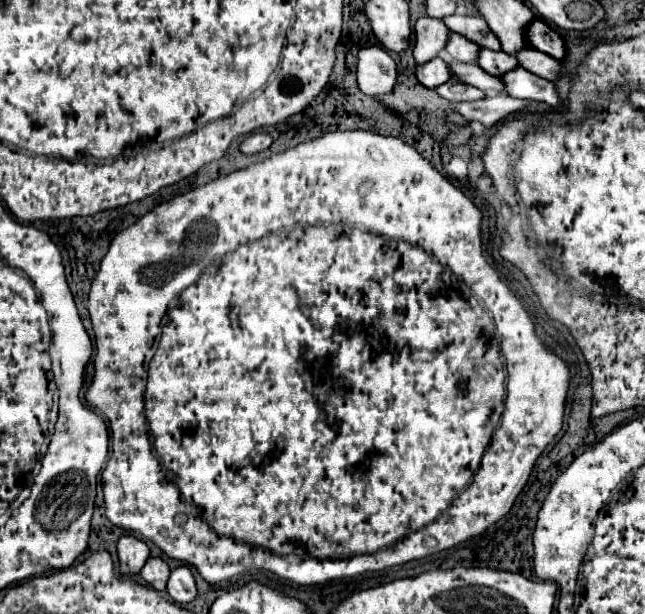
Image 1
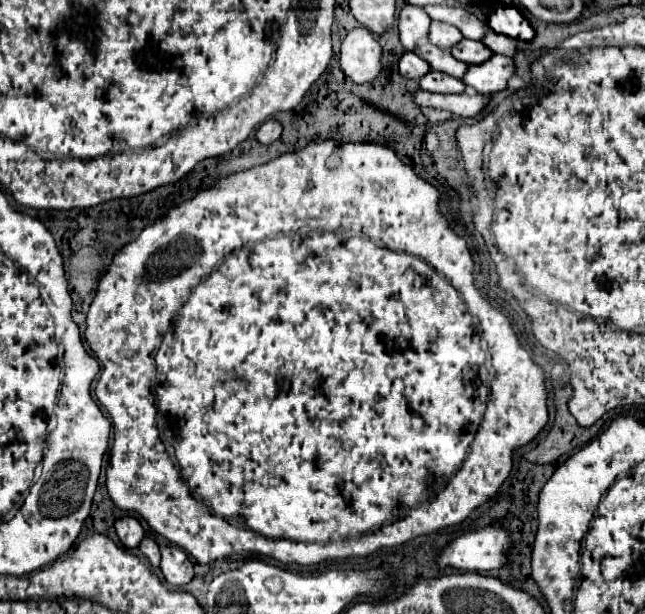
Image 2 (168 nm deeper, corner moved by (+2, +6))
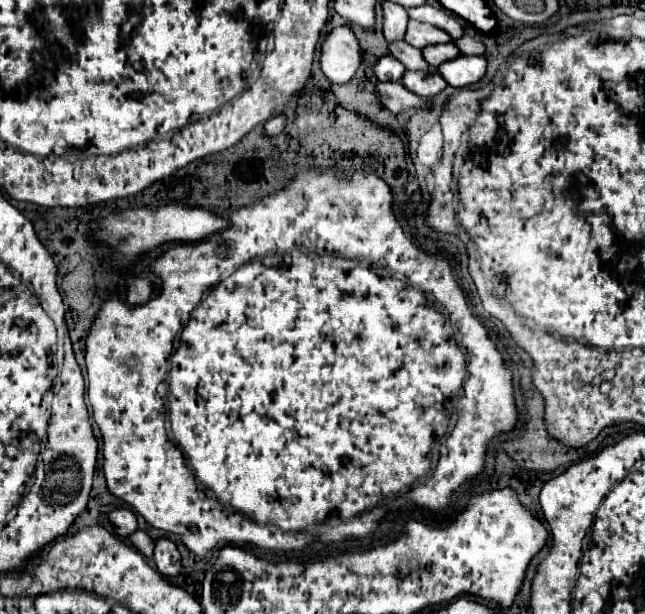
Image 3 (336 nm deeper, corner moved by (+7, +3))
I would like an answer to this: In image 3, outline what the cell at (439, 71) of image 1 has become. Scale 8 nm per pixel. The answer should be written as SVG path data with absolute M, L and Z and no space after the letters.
M384 55L376 67L374 67L374 73L380 81L400 81L406 73L406 67L402 63L396 61L396 57L390 57L390 55Z

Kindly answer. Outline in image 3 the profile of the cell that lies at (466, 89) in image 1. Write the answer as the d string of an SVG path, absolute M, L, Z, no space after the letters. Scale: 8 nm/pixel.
M408 71L402 77L402 83L406 85L406 89L410 89L412 93L418 93L420 97L434 97L440 91L444 91L448 85L446 81L436 75L436 73L418 73L418 71Z

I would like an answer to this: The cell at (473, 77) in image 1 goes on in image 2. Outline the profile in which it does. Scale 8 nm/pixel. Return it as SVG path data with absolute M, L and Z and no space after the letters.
M419 40L417 42L415 54L419 54L431 66L431 70L449 74L453 78L461 78L465 74L465 70L467 70L467 64L451 58L451 52L449 50L439 50L437 46L431 46L425 40Z

